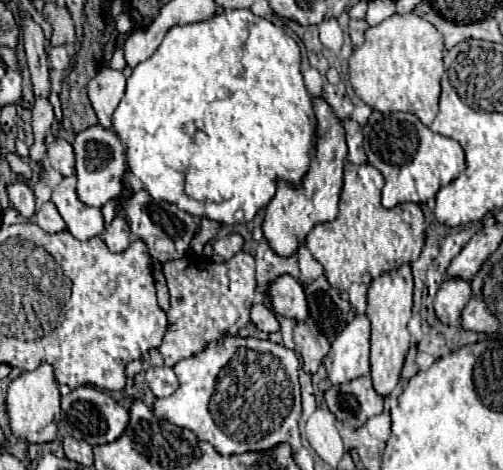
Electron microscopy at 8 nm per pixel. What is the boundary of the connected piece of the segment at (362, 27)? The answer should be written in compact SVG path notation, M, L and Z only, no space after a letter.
M351 19L351 23L349 23L349 35L351 35L351 41L353 41L355 47L361 47L363 35L365 35L367 29L369 29L369 25L367 25L365 19Z

